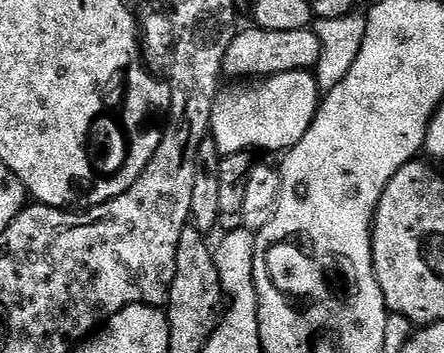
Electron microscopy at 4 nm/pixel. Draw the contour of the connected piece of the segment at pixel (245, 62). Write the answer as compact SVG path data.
M258 28L240 29L229 44L223 61L223 74L231 80L251 80L284 74L294 70L311 70L317 64L321 44L314 29L297 32L269 32Z

